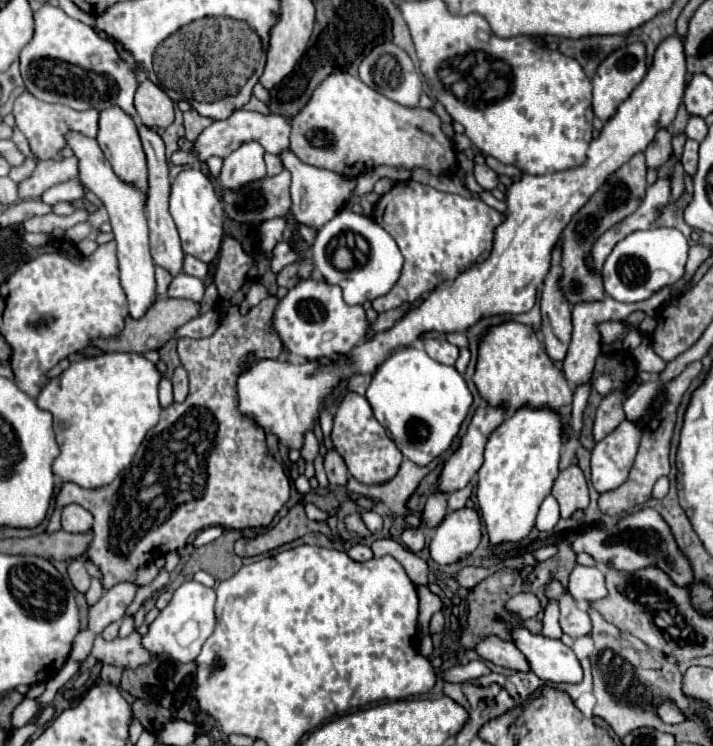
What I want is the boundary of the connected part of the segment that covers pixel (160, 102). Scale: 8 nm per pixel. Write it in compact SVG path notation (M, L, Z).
M145 79L135 93L135 109L143 125L167 127L173 123L173 101L153 81Z

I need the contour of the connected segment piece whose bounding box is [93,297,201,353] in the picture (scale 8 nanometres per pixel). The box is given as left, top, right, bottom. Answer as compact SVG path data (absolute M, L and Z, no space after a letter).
M159 297L153 307L147 311L145 319L131 319L127 317L125 329L115 337L115 339L95 339L93 345L103 349L103 351L131 351L131 353L141 353L141 351L157 351L163 347L163 343L171 341L175 337L175 331L191 321L193 317L199 317L199 303L189 301L189 299L171 299L171 297Z

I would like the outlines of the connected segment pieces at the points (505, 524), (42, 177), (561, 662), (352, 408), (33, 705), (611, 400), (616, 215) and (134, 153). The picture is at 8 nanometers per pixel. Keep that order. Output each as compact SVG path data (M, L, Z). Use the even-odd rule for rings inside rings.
M519 407L491 433L485 447L485 461L479 469L477 501L493 545L521 541L529 535L537 511L559 475L563 443L563 419L549 407Z
M67 157L63 161L41 161L35 171L19 181L19 197L21 199L39 199L43 195L43 191L47 191L49 187L75 179L79 175L77 169L77 157Z
M511 627L511 641L513 645L525 655L525 659L529 661L531 671L541 677L543 681L551 681L551 683L579 683L583 679L583 669L573 653L571 647L563 645L561 639L549 639L543 635L535 635L525 627Z
M349 391L343 397L343 401L339 403L339 409L337 409L335 417L333 417L331 439L333 439L333 447L345 459L345 465L347 465L349 473L357 481L367 483L367 485L389 481L399 471L399 465L403 461L401 451L387 437L387 433L381 427L381 423L375 419L369 401L363 395L353 393L353 391Z
M25 695L23 701L13 711L13 727L19 729L19 727L31 723L37 717L39 711L41 711L41 703L37 699L31 699L31 697Z
M613 391L601 401L597 409L597 417L593 425L595 441L601 441L601 437L611 433L621 421L623 421L623 393Z
M637 153L633 155L621 169L611 173L607 181L593 193L593 197L573 215L569 225L563 229L563 277L561 277L561 289L565 291L565 297L571 305L581 301L597 301L603 299L603 287L601 287L601 275L591 273L585 267L585 259L589 257L593 241L597 241L607 229L617 225L621 219L637 211L641 201L645 199L647 191L647 165L645 155Z
M117 105L101 109L99 111L97 143L99 143L101 151L103 151L103 155L107 157L107 161L111 163L113 171L121 179L125 179L127 183L137 183L137 187L141 187L141 191L147 191L147 163L145 163L145 153L143 153L143 147L141 147L137 123L135 123L135 119L131 115L127 115Z

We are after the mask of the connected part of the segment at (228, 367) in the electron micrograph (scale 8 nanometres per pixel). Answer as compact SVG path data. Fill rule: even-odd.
M225 237L223 243L221 243L221 253L219 253L219 261L217 261L217 273L215 273L215 285L219 289L219 299L221 299L221 323L217 327L217 331L207 337L207 339L179 339L177 341L177 355L179 355L179 361L181 365L185 367L185 371L189 373L189 395L183 403L171 403L169 407L165 407L161 411L161 419L157 423L157 427L153 429L153 433L149 431L149 435L145 437L145 441L141 443L139 451L135 453L133 457L133 463L129 465L129 469L125 469L113 483L105 485L105 487L99 487L99 489L83 489L83 487L77 487L75 483L65 483L57 495L57 501L55 501L55 511L53 515L49 517L49 525L47 525L47 531L45 533L53 533L53 519L55 517L61 517L61 509L67 505L67 503L77 503L81 507L85 507L87 511L91 511L93 519L95 519L95 525L93 525L93 541L89 543L89 549L87 549L87 559L91 563L95 563L101 571L101 585L103 589L111 589L113 585L121 583L121 581L131 581L135 577L135 571L141 563L151 563L155 561L157 557L169 553L169 551L177 551L181 547L185 547L187 539L195 533L195 531L203 531L207 527L213 527L213 525L219 525L223 529L261 529L261 527L267 527L271 523L271 519L277 515L277 511L287 503L289 499L289 491L291 491L291 485L289 485L289 479L285 477L283 473L283 467L273 459L269 457L269 449L267 449L267 443L265 443L265 431L263 427L259 427L253 417L247 417L243 415L239 409L237 409L237 377L241 373L245 373L249 369L249 361L247 357L249 355L255 355L255 359L279 359L281 357L281 339L275 335L275 331L269 329L269 321L267 319L243 319L243 315L239 313L239 303L243 301L245 293L249 291L249 285L257 279L257 261L251 257L251 255L245 255L245 251L241 249L241 243L233 237ZM257 321L267 321L267 325L257 325Z

